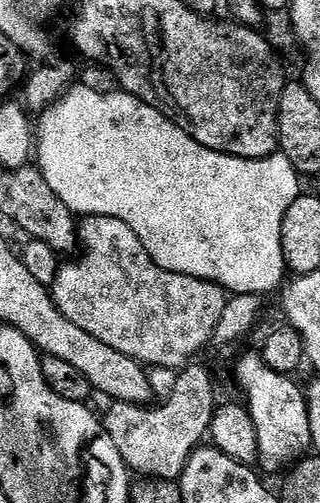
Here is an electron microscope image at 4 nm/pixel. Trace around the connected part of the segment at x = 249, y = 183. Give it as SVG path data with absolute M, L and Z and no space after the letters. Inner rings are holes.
M71 86L53 105L47 106L42 120L36 123L36 163L42 175L47 179L52 192L63 199L64 204L78 217L116 217L130 227L136 237L148 249L152 261L169 271L181 275L191 275L197 279L206 279L209 283L217 283L219 287L234 295L256 295L265 297L269 291L277 292L283 286L282 278L288 275L285 258L282 255L281 223L288 207L300 194L298 182L300 176L294 166L287 161L285 155L275 153L266 159L242 159L239 155L223 155L221 151L213 151L200 144L187 131L179 127L174 120L162 114L157 107L143 103L135 95L127 95L121 89L113 89L107 95L101 95L90 87Z

